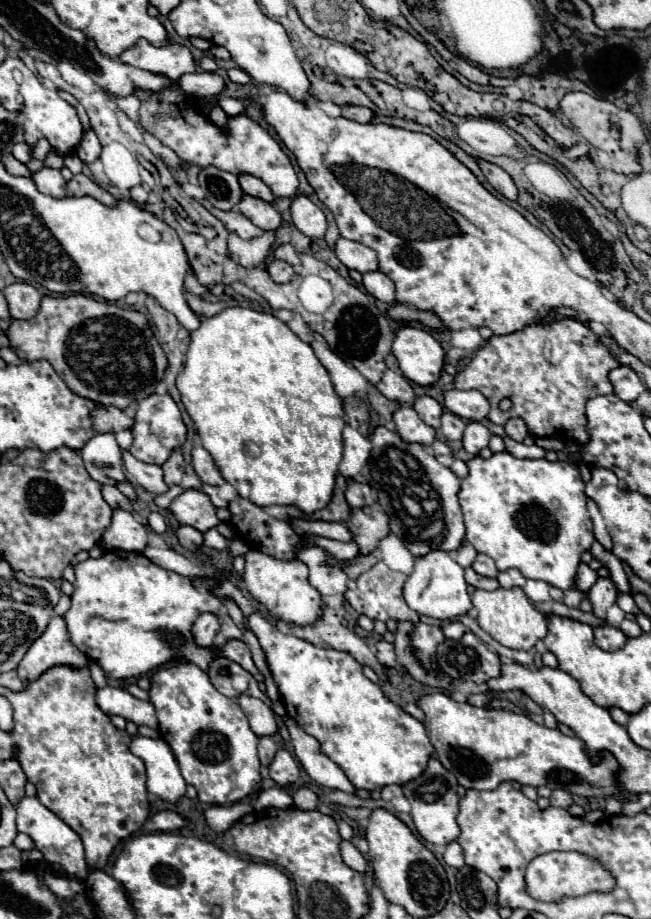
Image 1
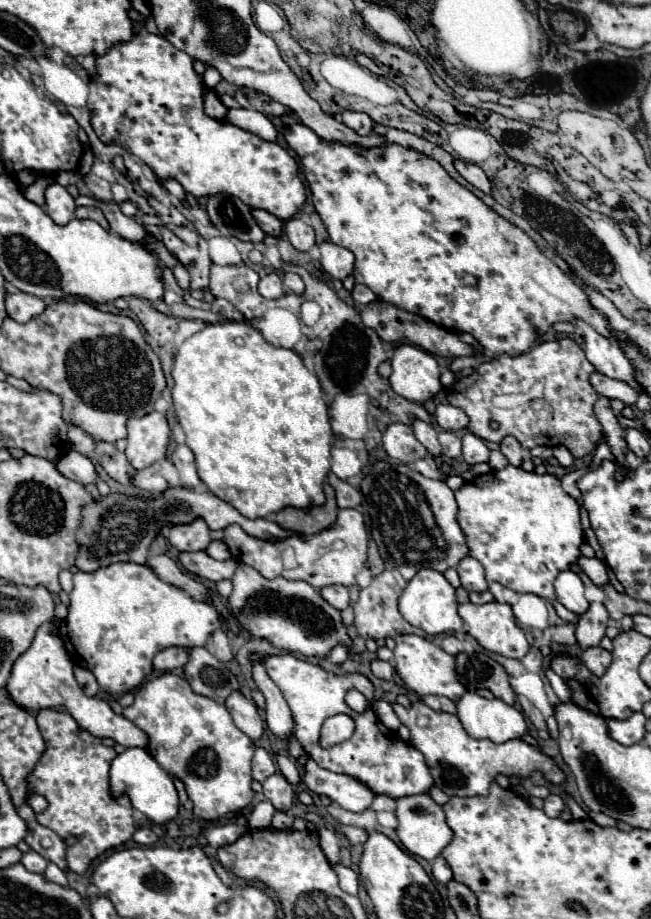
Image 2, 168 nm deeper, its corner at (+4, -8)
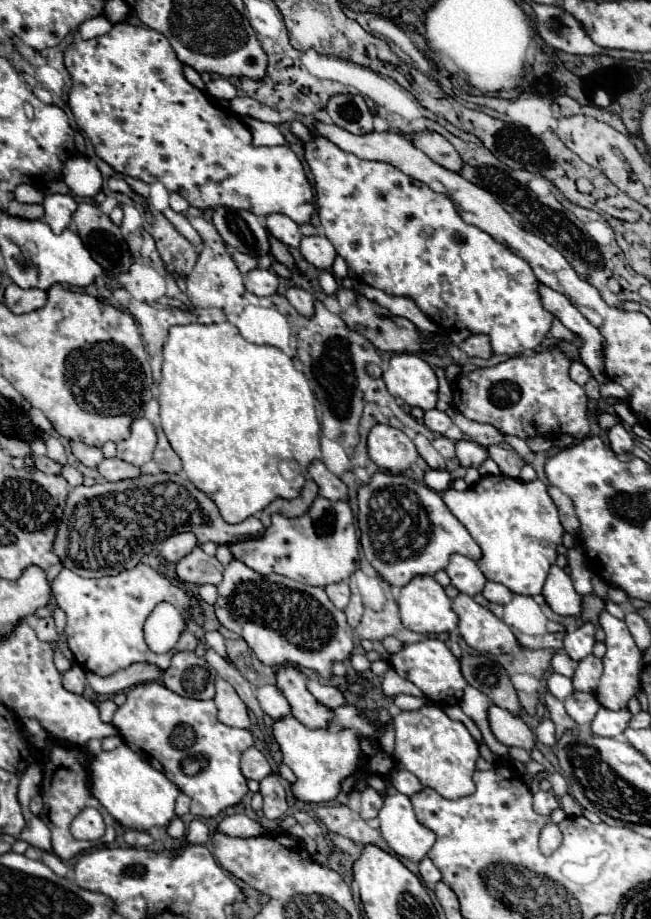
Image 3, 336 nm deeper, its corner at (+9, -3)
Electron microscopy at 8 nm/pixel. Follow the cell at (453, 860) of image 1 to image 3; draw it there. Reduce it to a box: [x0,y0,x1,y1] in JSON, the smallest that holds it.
[419,857,441,885]

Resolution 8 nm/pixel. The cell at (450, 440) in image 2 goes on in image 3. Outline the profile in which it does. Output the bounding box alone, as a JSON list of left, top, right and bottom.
[433,437,455,459]

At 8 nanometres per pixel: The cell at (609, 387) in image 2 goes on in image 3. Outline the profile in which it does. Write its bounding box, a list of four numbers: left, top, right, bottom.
[569,361,591,385]

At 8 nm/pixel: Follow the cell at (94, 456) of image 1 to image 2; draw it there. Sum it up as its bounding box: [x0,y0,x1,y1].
[56,450,98,484]

